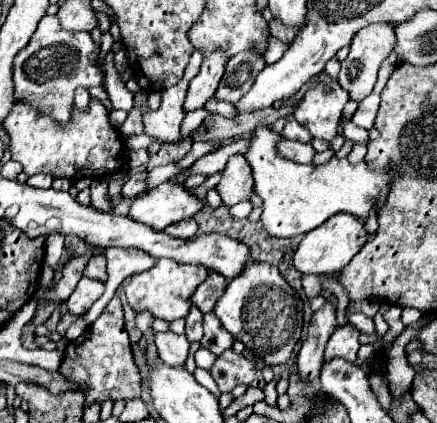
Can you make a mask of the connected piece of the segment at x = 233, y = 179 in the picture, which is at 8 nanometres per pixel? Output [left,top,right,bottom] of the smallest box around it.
[214,155,254,207]

